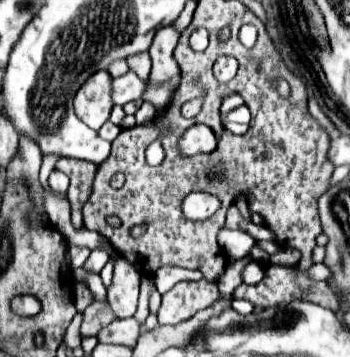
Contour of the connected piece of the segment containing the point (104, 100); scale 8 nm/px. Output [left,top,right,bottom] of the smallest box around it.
[75,69,113,131]

